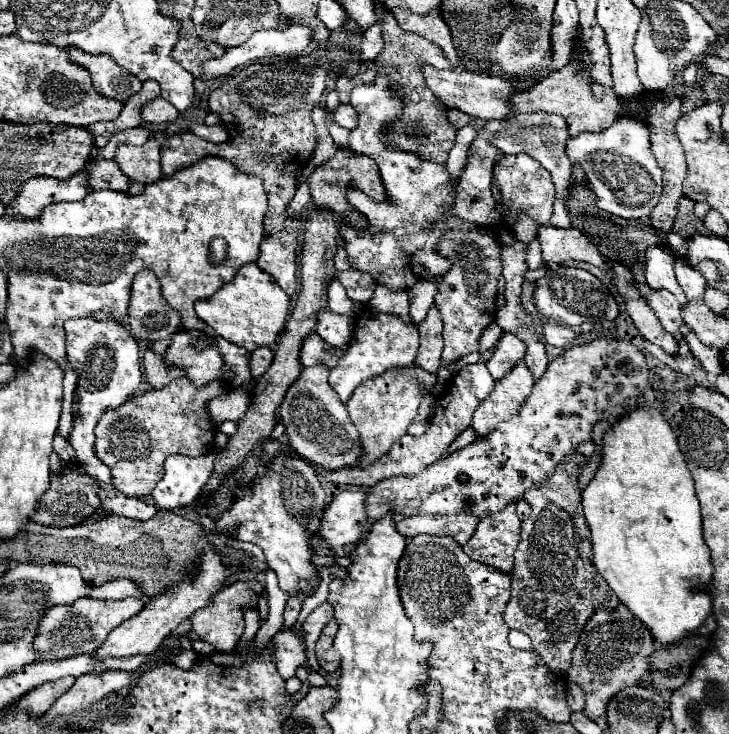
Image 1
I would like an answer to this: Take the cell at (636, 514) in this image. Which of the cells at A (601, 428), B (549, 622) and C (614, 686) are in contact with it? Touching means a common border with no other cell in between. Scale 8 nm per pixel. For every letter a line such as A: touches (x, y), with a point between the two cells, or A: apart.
A: touches (605, 433)
B: touches (592, 549)
C: touches (642, 622)

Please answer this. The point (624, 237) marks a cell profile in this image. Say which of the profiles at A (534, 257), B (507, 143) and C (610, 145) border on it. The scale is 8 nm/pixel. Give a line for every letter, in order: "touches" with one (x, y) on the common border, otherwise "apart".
A: apart
B: touches (568, 205)
C: touches (608, 211)

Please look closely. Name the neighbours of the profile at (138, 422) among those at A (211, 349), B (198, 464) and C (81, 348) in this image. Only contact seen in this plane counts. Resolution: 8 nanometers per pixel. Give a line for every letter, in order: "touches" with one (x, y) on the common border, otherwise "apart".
A: touches (195, 384)
B: touches (170, 455)
C: touches (94, 437)

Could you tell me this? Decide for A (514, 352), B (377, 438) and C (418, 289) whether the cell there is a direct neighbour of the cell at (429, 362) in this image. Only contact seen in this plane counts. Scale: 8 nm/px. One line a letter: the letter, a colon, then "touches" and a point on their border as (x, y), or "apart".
A: apart
B: touches (423, 369)
C: touches (425, 315)

